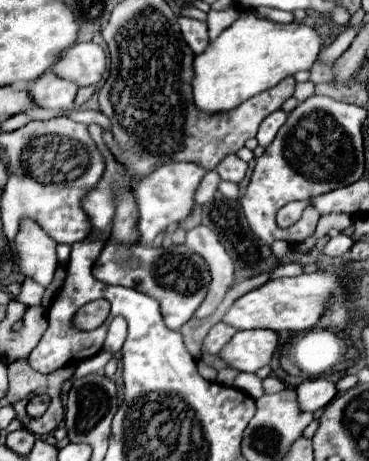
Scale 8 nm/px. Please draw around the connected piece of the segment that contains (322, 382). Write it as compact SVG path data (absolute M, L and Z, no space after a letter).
M318 377L318 379L308 379L308 381L300 383L296 387L296 393L298 393L300 409L314 413L314 411L326 407L334 399L336 387L334 387L334 383Z

